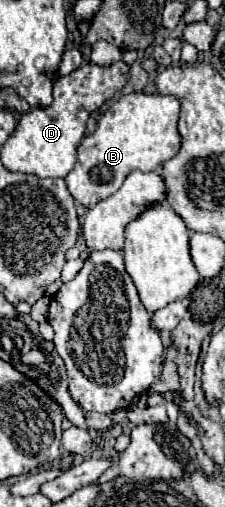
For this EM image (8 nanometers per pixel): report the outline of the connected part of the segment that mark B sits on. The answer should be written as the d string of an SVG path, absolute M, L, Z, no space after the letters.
M130 93L120 97L108 111L102 113L98 119L96 131L86 135L82 143L78 145L78 161L74 169L66 175L66 187L70 195L76 199L76 203L84 207L94 207L98 201L106 199L108 195L116 193L120 185L124 183L126 175L132 171L156 171L166 159L172 159L180 149L180 135L178 135L178 113L180 103L172 95L146 95L146 93Z

